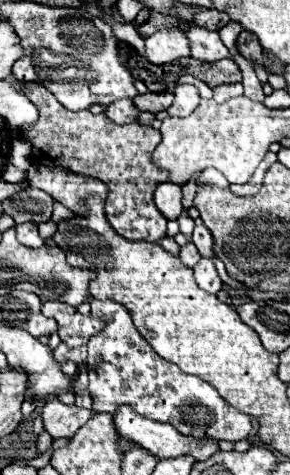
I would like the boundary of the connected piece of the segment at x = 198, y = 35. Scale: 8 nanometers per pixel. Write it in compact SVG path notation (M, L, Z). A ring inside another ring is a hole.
M190 25L188 31L184 29L184 35L190 41L190 51L192 51L194 59L212 63L212 61L220 61L220 59L230 57L230 51L220 41L220 35L216 31L208 31L208 29Z

